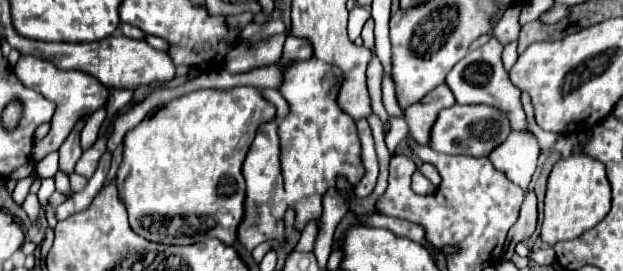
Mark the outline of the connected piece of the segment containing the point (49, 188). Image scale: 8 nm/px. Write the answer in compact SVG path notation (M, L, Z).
M46 177L42 179L42 185L40 185L40 191L38 191L38 199L42 201L42 205L46 205L48 197L56 191L56 185L54 185L54 179L52 177Z

